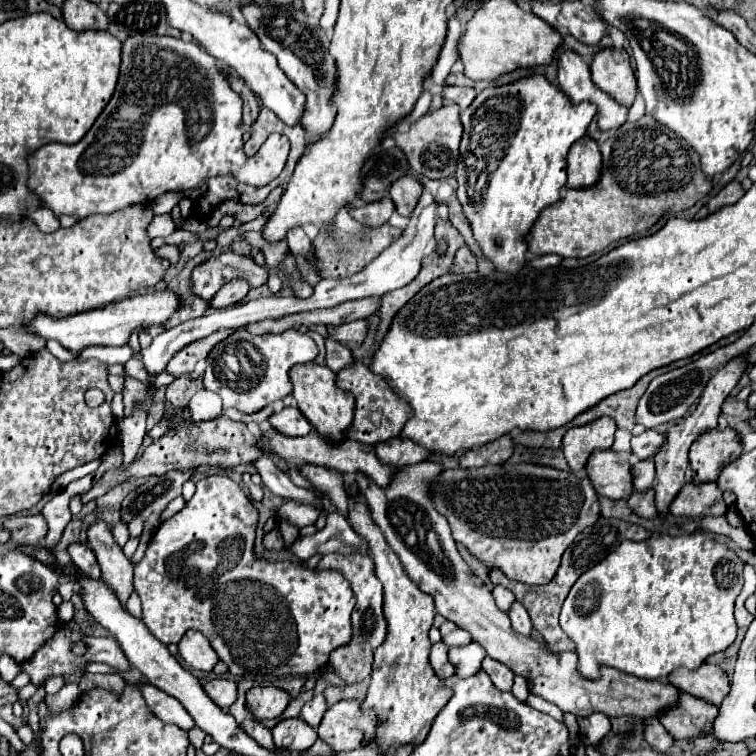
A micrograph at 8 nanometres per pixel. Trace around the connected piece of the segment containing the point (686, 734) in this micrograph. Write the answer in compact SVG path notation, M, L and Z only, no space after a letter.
M679 691L677 705L661 713L659 721L675 739L693 739L699 735L709 735L715 717L717 707L713 703Z

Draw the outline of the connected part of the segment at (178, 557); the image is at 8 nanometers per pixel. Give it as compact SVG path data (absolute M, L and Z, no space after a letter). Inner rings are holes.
M211 475L211 477L205 477L205 479L197 481L197 491L195 491L193 499L177 515L173 515L171 519L163 521L157 527L157 533L153 533L153 537L147 545L143 561L139 565L135 565L133 585L135 585L135 591L141 597L141 603L143 603L143 617L141 619L149 627L149 631L165 645L179 643L183 633L189 631L189 629L201 631L209 639L211 647L217 651L219 659L229 665L233 675L273 675L273 673L277 673L277 677L283 677L283 675L311 675L313 671L323 669L327 665L329 655L331 655L333 649L337 649L341 645L349 645L349 641L351 641L351 611L355 607L355 595L351 591L349 581L339 571L333 571L333 569L317 571L317 569L311 569L303 563L255 559L253 545L255 545L257 521L259 521L257 509L253 507L249 497L241 491L241 487L233 479Z

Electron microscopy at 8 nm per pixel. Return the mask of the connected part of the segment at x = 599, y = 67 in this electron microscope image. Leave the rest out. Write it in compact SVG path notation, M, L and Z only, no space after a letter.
M603 49L591 61L593 83L617 103L631 105L637 93L635 75L625 49Z

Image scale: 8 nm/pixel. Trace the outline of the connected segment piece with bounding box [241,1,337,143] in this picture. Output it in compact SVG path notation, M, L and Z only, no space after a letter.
M249 1L241 5L241 13L253 33L259 37L261 45L273 53L279 61L281 71L297 85L297 89L307 97L307 109L301 125L309 137L309 143L319 141L333 125L337 109L333 109L333 93L337 85L337 65L329 55L329 35L319 25L311 25L305 11L297 11L291 5L259 5Z

